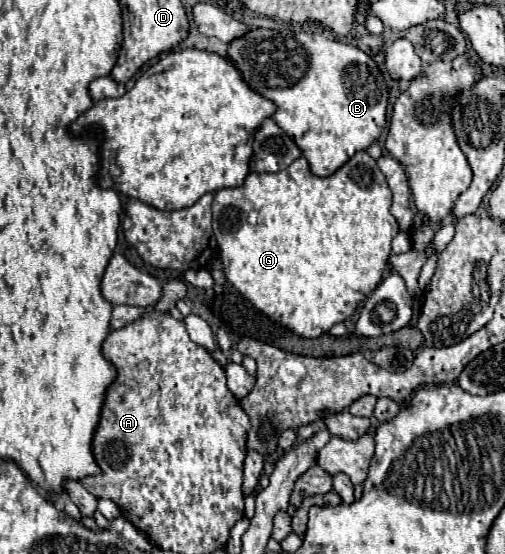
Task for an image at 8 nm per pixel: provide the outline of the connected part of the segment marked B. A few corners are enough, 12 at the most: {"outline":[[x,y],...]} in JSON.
{"outline":[[253,29],[227,57],[317,177],[385,127],[355,45]]}

